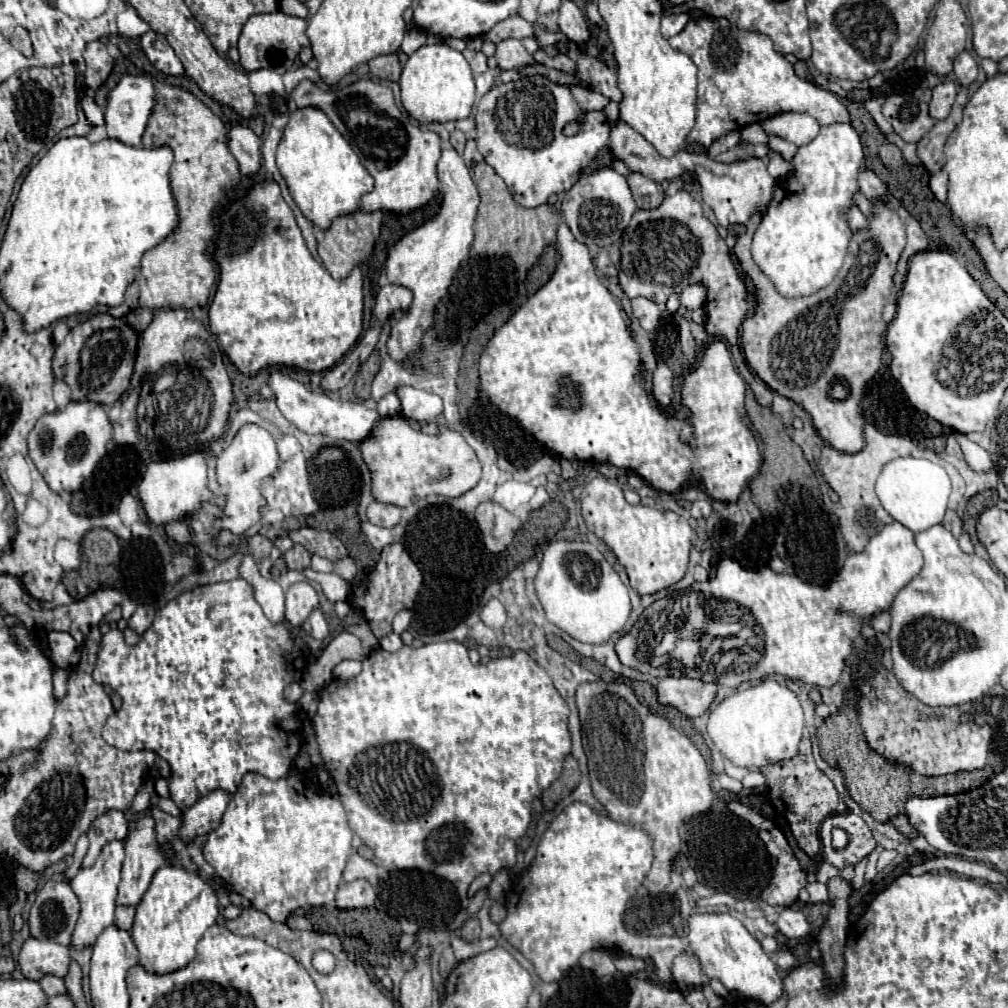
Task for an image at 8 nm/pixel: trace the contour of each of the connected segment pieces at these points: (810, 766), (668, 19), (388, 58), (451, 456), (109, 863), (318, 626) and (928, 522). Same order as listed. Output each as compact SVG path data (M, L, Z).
M810 737L802 739L798 755L794 759L780 761L778 765L768 765L766 769L760 769L760 773L766 777L766 789L768 789L770 803L788 821L798 847L808 857L816 857L820 853L820 849L822 849L820 835L818 835L822 821L826 817L830 817L830 815L844 813L846 805L838 797L838 791L836 791L832 779L816 767L814 757L812 757L812 741L810 741Z
M672 13L672 15L666 15L666 17L662 19L662 35L664 35L666 39L678 35L678 33L686 27L688 21L690 21L690 17L688 17L686 13L678 13L678 15Z
M396 53L378 55L378 57L374 57L374 59L368 61L368 67L370 67L370 71L376 77L390 79L390 81L398 81L400 79L400 73L402 73L402 67L400 67L400 61L398 61L398 55Z
M384 417L378 421L374 431L360 443L360 453L370 469L372 495L376 501L392 503L400 507L400 519L412 521L418 512L428 506L448 505L446 499L455 499L470 491L480 481L480 463L472 447L456 431L442 427L438 437L416 431L404 417Z
M110 841L102 847L96 863L92 867L82 867L78 871L78 875L70 881L74 893L78 893L80 905L82 905L82 913L78 919L78 925L74 929L74 937L72 937L72 945L86 947L86 945L94 945L98 933L102 933L102 929L106 925L110 925L114 921L114 909L116 909L116 887L120 883L120 865L124 861L124 845L122 841Z
M320 607L314 609L314 611L310 613L310 617L302 623L302 631L304 631L306 635L318 639L318 641L322 641L322 639L328 637L328 633L330 633L330 631L328 631L328 621L326 621L326 617L324 617L324 613L322 613Z
M899 458L894 464L884 467L876 481L875 492L883 508L894 519L916 533L930 529L932 525L938 525L942 521L950 495L950 479L938 465L932 465L928 461L921 463L921 458Z

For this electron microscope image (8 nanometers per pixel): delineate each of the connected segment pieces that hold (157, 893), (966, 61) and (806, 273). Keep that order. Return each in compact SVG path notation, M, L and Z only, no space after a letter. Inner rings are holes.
M180 865L160 867L138 903L132 927L132 937L140 951L140 965L150 973L168 973L188 965L194 959L196 943L218 917L220 903L216 891L204 881L200 871L188 871Z
M962 51L962 53L956 57L956 61L954 61L954 75L956 75L958 83L964 85L964 87L968 87L968 85L976 79L976 75L978 75L978 65L976 65L974 57L972 57L968 51Z
M850 123L822 127L814 141L798 147L798 153L792 159L792 163L794 163L794 175L786 181L776 183L774 201L768 205L762 223L754 233L752 257L756 265L772 279L778 293L782 293L784 297L804 297L830 285L830 281L834 281L834 277L842 267L846 247L852 237L852 229L842 219L842 209L852 205L852 193L858 191L856 173L858 169L864 167L862 143Z

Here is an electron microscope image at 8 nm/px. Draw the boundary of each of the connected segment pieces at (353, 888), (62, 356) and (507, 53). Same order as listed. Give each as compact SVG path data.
M366 879L346 883L336 893L336 905L340 909L364 909L372 907L374 901L376 901L376 889Z
M98 313L82 321L78 327L70 329L68 337L60 345L56 345L52 361L54 375L56 379L68 383L74 401L92 399L110 405L130 385L134 373L136 349L138 349L138 333L126 323L124 317L116 319L108 313Z
M504 39L496 45L496 55L500 69L518 69L522 65L534 63L530 53L522 47L518 39Z

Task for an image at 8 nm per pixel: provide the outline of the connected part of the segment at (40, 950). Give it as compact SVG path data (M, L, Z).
M30 937L22 945L18 963L22 973L32 981L38 981L46 973L64 977L70 965L70 949L50 939Z

